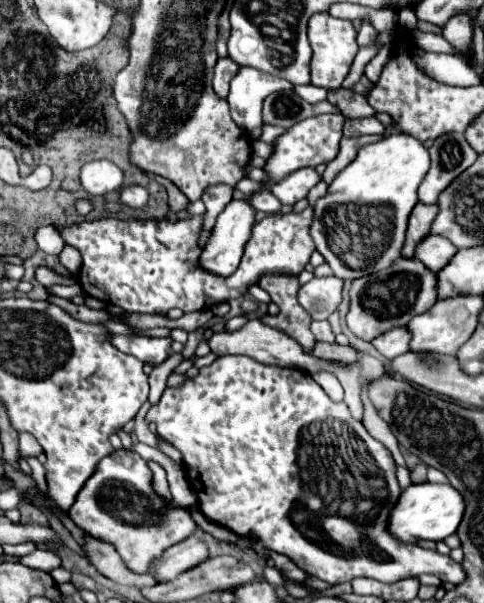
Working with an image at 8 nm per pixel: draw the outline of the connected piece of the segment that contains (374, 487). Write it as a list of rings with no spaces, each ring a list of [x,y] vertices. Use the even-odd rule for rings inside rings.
[[[221,356],[211,366],[201,368],[195,378],[185,380],[181,386],[177,388],[167,386],[159,402],[149,408],[145,420],[147,424],[155,426],[157,434],[165,442],[175,446],[183,454],[183,464],[187,466],[185,470],[199,498],[199,510],[209,520],[233,530],[239,536],[261,538],[267,548],[289,556],[301,570],[321,578],[323,582],[341,584],[341,582],[351,582],[357,576],[365,576],[365,578],[373,578],[385,584],[393,584],[401,578],[421,576],[421,574],[433,574],[441,578],[441,582],[451,582],[451,584],[461,584],[461,580],[467,580],[467,572],[463,572],[463,566],[455,562],[453,558],[441,556],[437,550],[425,550],[417,544],[403,544],[387,532],[387,516],[391,508],[395,506],[401,492],[399,482],[395,478],[395,460],[391,452],[363,428],[361,422],[353,420],[347,404],[333,402],[307,372],[299,372],[295,368],[271,368],[267,364],[259,364],[257,360],[251,360],[249,356]]]

